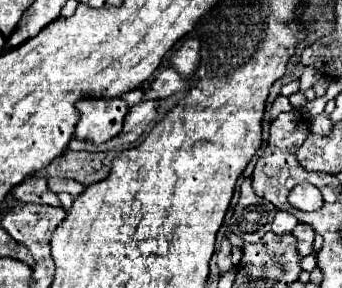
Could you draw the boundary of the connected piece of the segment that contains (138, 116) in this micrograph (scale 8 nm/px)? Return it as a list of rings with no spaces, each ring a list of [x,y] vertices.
[[[147,99],[147,101],[133,105],[129,109],[129,113],[125,115],[125,125],[123,125],[121,135],[117,135],[115,139],[105,143],[105,147],[85,147],[85,143],[77,143],[77,139],[73,139],[69,143],[69,149],[75,149],[75,151],[81,151],[81,149],[105,151],[105,149],[117,149],[121,145],[135,143],[143,135],[143,131],[147,129],[149,121],[153,121],[157,117],[157,107],[159,107],[159,99]]]

